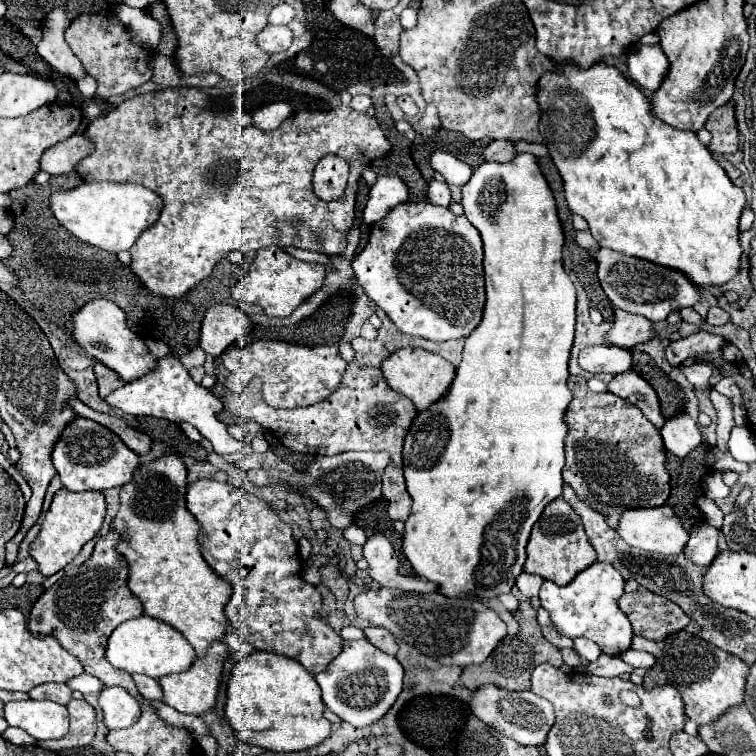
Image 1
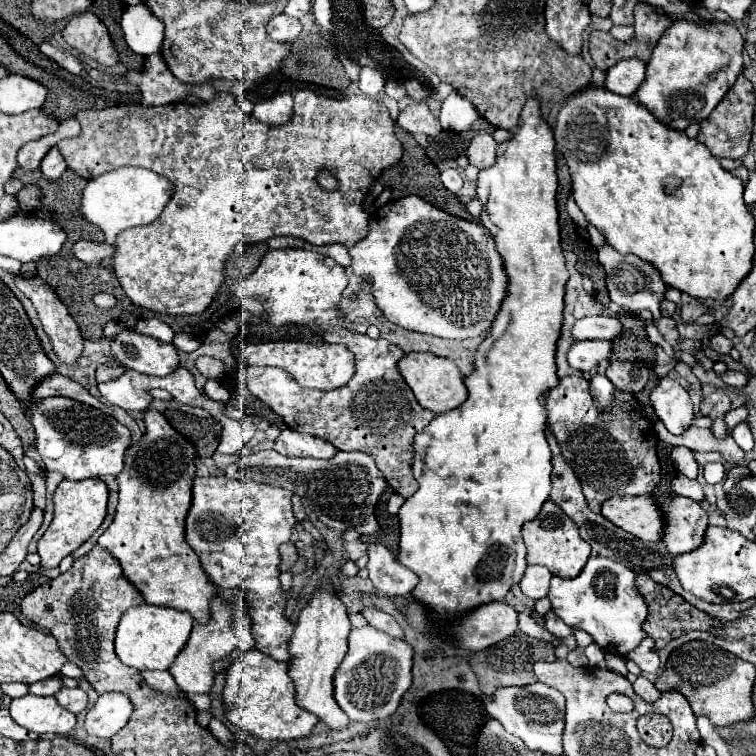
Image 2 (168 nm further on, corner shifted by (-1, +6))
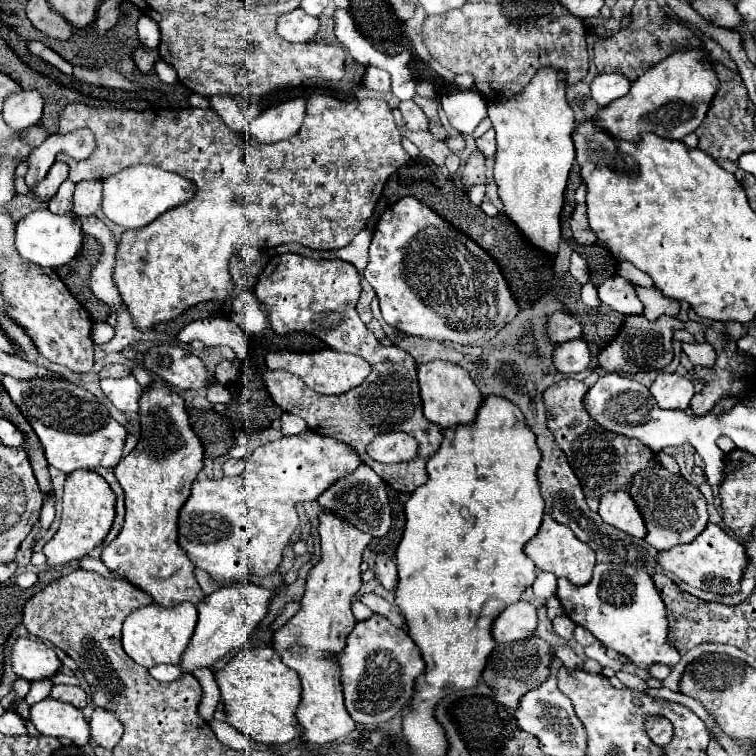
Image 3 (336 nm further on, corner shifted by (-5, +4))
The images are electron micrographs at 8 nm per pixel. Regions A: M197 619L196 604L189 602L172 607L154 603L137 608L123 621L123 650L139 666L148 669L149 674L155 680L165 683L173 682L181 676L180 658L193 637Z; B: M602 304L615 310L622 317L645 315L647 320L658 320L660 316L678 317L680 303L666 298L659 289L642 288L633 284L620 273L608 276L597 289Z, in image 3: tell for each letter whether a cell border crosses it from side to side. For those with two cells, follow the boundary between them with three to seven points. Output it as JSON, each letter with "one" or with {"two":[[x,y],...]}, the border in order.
{"A":{"two":[[179,665],[159,663],[148,669]]},"B":{"two":[[636,285],[636,294],[642,304],[644,314]]}}

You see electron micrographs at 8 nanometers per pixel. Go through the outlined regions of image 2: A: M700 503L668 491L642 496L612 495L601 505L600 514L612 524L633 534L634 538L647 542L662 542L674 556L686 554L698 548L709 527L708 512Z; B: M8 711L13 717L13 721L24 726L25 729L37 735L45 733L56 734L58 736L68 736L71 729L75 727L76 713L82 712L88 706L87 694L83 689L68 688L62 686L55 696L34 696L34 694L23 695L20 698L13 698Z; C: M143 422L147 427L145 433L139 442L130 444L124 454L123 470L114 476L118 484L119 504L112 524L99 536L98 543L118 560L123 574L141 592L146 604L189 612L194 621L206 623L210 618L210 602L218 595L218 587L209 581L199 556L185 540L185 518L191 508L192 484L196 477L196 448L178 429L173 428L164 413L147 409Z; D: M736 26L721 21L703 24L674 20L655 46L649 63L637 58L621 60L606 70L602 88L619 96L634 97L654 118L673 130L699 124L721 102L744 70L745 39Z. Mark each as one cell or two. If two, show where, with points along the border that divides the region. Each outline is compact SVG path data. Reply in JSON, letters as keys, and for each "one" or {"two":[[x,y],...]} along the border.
{"A":{"two":[[654,496],[653,500],[659,507],[664,520],[660,540]]},"B":{"two":[[54,696],[58,703],[75,713]]},"C":"one","D":{"two":[[647,63],[644,77],[634,91],[634,96]]}}

